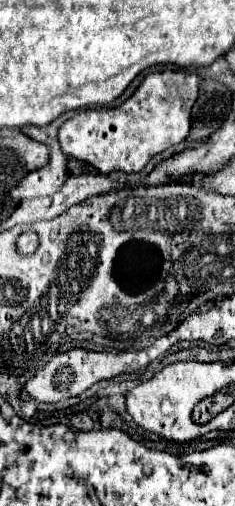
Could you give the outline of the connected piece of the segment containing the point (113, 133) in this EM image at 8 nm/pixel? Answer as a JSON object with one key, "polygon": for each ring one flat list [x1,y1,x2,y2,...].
{"polygon":[[162,71,162,73,150,73,144,77,140,87,134,91,130,99,126,99,120,107,114,109,86,109,76,113,72,119,68,119,60,131,58,131,58,143,62,147,64,155,70,155,80,161,88,161,94,165,100,173,108,175,114,171,122,173,136,173,146,163,164,153,170,147,176,147,184,139,188,139,188,133,192,131,192,105,198,97,198,75,192,71]]}

